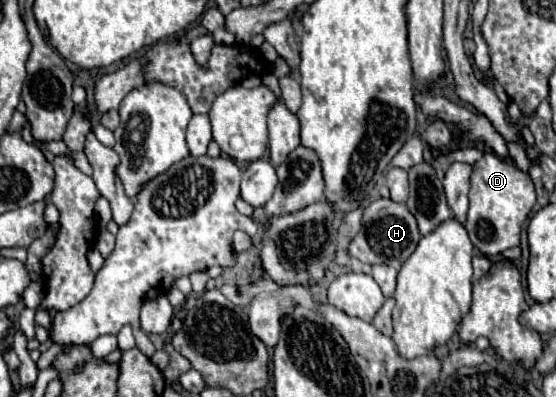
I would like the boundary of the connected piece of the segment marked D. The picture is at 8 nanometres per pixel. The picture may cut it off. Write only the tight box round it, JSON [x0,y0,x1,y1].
[465,153,535,255]

